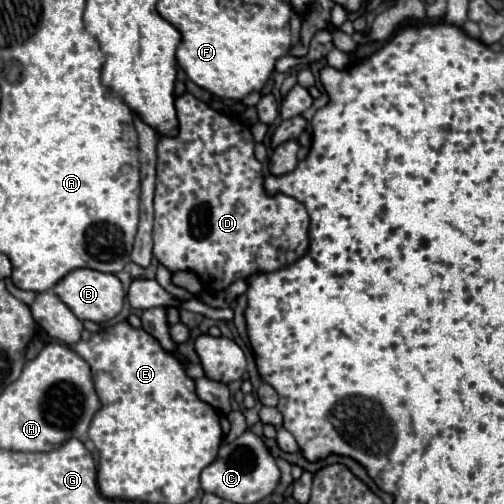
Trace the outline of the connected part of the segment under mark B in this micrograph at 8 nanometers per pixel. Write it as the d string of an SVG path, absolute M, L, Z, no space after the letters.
M94 269L70 271L62 281L56 283L56 287L52 291L70 307L70 311L74 311L74 315L78 315L80 321L88 319L94 323L106 323L106 321L114 319L122 311L124 297L126 297L124 287L116 275L94 271Z

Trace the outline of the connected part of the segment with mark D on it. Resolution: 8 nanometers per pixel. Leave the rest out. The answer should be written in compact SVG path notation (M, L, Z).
M184 93L182 97L176 99L176 111L178 111L178 123L180 123L180 133L172 139L168 137L158 137L158 165L156 165L156 188L154 194L154 222L153 222L153 255L166 265L170 271L194 271L202 285L206 287L204 291L224 291L226 287L230 287L236 279L254 275L254 273L268 273L268 271L276 271L282 269L290 263L294 263L296 259L300 259L306 249L308 249L308 213L304 209L304 205L300 201L296 201L294 197L288 197L284 193L276 193L276 195L268 195L264 189L264 177L262 177L262 163L258 159L254 159L254 139L252 139L252 131L246 123L234 121L218 111L214 111L210 105L206 105L204 101L196 99L190 93Z

